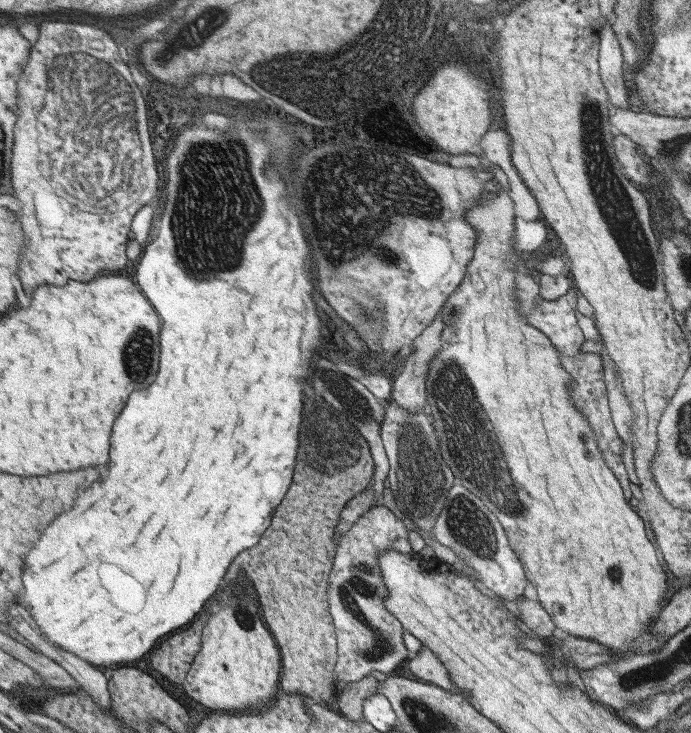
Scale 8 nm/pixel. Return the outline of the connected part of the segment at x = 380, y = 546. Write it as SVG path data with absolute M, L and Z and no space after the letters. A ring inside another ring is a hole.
M378 503L359 515L353 525L341 535L331 559L331 569L327 575L327 610L333 620L337 638L337 662L333 665L334 682L339 693L347 684L367 676L371 670L392 674L401 660L409 657L403 646L404 628L387 611L383 598L387 587L377 566L377 556L385 550L397 550L399 554L413 553L408 542L409 527L382 504Z

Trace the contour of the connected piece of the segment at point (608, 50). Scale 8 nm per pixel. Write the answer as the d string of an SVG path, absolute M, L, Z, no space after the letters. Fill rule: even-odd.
M604 22L599 30L597 64L611 104L625 110L629 104L623 86L623 52L619 38L612 32L611 22Z

